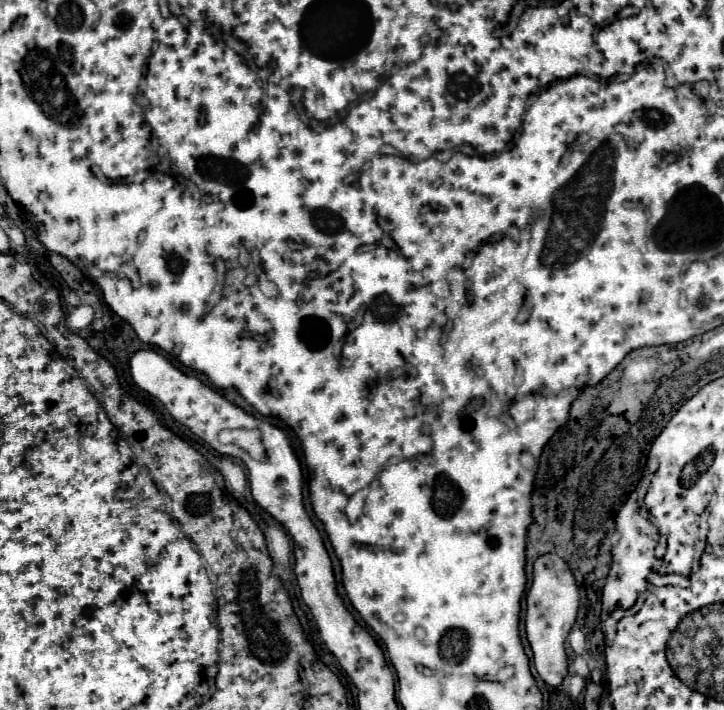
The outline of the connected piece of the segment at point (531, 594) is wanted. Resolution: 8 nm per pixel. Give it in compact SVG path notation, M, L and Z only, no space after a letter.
M554 553L540 556L534 562L534 576L526 594L526 638L534 652L534 666L540 678L550 686L560 686L566 676L564 640L576 622L580 589L568 564Z

